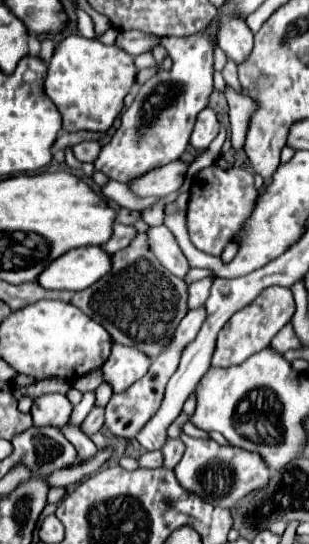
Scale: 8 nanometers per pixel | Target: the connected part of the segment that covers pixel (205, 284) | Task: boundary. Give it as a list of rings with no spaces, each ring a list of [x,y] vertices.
[[[208,277],[203,280],[193,282],[189,285],[189,297],[187,301],[189,310],[196,309],[205,304],[210,295],[210,288],[213,283],[212,279],[212,277]]]

